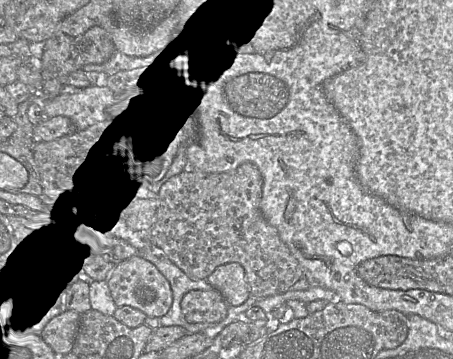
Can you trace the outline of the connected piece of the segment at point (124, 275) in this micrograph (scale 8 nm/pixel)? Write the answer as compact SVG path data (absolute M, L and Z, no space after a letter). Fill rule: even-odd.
M139 255L113 265L106 278L106 284L117 307L130 306L140 310L147 317L161 318L172 306L173 293L170 283L154 264Z

